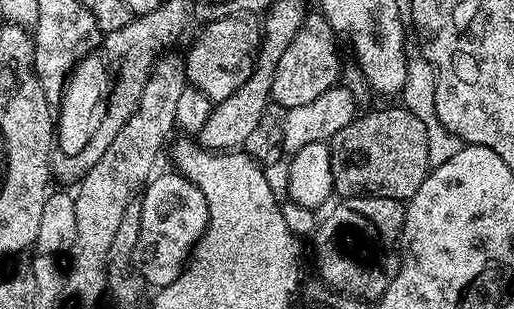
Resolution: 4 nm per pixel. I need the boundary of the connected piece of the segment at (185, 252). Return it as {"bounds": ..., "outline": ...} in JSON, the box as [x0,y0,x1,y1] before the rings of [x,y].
{"bounds":[134,171,209,290],"outline":[[[168,171],[162,176],[154,175],[146,183],[139,200],[142,222],[134,262],[139,268],[139,273],[143,274],[146,285],[153,290],[171,286],[171,282],[179,278],[209,221],[205,195],[180,172]]]}

